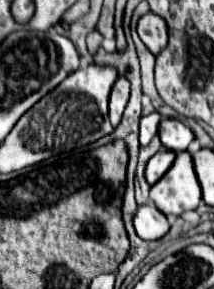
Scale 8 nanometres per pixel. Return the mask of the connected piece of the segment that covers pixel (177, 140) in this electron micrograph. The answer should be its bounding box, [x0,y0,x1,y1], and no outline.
[158,119,194,153]

